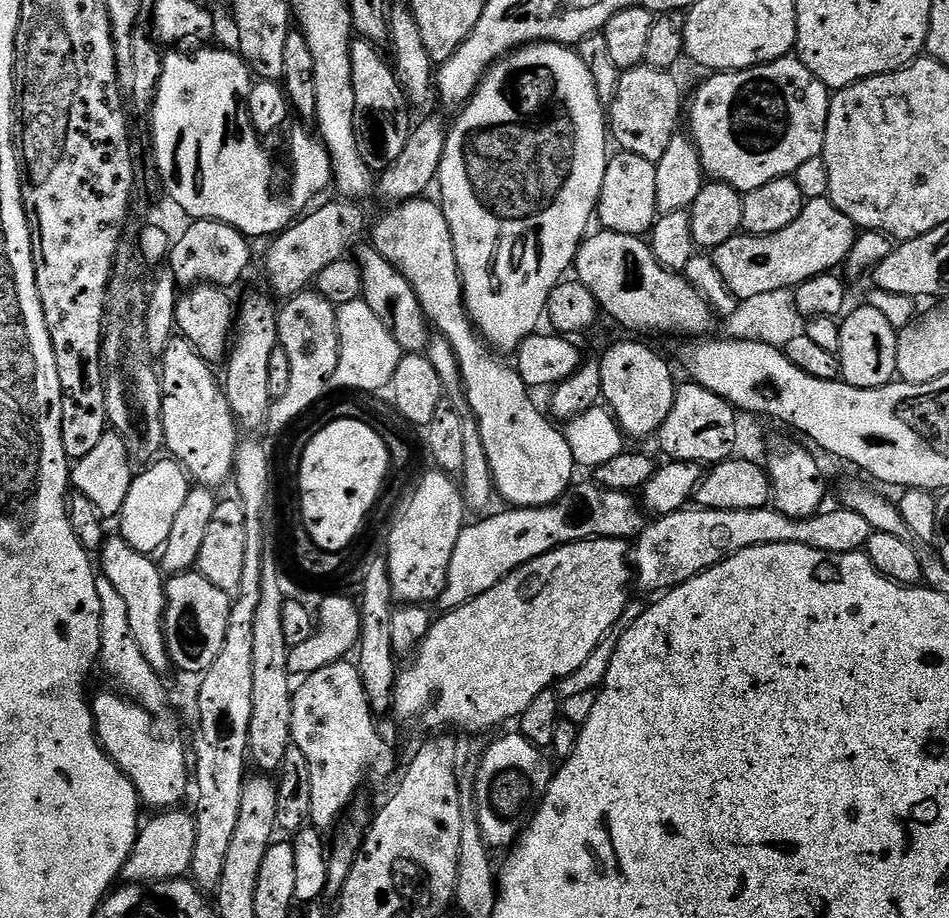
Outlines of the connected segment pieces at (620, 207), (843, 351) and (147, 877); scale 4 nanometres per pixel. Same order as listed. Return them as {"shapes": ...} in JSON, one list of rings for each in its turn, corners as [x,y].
{"shapes":[[[[617,151],[606,166],[606,178],[602,178],[602,194],[596,203],[596,216],[601,229],[618,234],[647,237],[658,215],[658,178],[656,165],[638,154]]],[[[861,306],[861,308],[854,309],[852,313],[850,312],[843,317],[840,324],[840,350],[838,355],[840,357],[841,377],[845,384],[855,388],[884,388],[887,384],[893,383],[898,376],[896,370],[898,330],[894,326],[890,326],[890,322],[886,322],[886,318],[873,308]]],[[[164,810],[152,821],[141,827],[134,842],[134,850],[126,862],[122,873],[128,882],[155,882],[158,880],[178,880],[189,875],[194,858],[194,838],[196,822],[191,811]]]]}

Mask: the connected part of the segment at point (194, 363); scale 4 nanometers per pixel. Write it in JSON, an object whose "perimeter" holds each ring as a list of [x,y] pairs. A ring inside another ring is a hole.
{"perimeter":[[[176,334],[166,346],[164,355],[159,361],[158,375],[162,396],[160,417],[164,427],[164,448],[167,455],[176,460],[197,485],[216,490],[219,489],[219,484],[224,484],[227,480],[229,483],[233,479],[236,467],[238,425],[224,397],[221,381],[217,373],[216,376],[212,373],[212,368],[213,365],[203,360],[183,335]]]}

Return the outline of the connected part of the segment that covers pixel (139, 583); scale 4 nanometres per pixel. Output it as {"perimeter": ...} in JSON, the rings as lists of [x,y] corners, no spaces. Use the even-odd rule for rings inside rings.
{"perimeter":[[[119,534],[109,535],[99,549],[98,568],[105,578],[118,590],[118,594],[126,601],[126,614],[130,618],[130,634],[134,634],[134,642],[138,642],[138,650],[142,650],[146,662],[161,674],[172,668],[172,659],[166,646],[164,634],[164,610],[166,608],[165,573],[159,563],[151,555],[139,553],[133,546],[123,540]]]}

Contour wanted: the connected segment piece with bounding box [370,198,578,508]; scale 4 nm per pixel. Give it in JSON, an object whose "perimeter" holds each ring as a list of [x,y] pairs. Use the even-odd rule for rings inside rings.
{"perimeter":[[[417,198],[397,204],[371,229],[371,247],[386,258],[404,275],[406,282],[414,286],[414,294],[418,294],[418,302],[426,314],[429,325],[439,335],[454,346],[454,358],[458,358],[458,370],[462,370],[464,383],[464,397],[468,399],[470,410],[478,422],[478,430],[482,436],[482,446],[486,448],[486,458],[490,462],[492,483],[495,491],[505,500],[505,505],[514,508],[546,508],[565,499],[566,493],[574,483],[572,475],[578,472],[578,465],[574,454],[570,454],[570,442],[563,431],[555,428],[547,415],[536,409],[532,401],[533,393],[524,384],[515,367],[503,364],[491,344],[482,339],[472,325],[468,316],[468,307],[464,304],[464,284],[460,281],[460,271],[456,265],[454,242],[450,234],[450,226],[446,222],[444,212],[435,199]]]}

